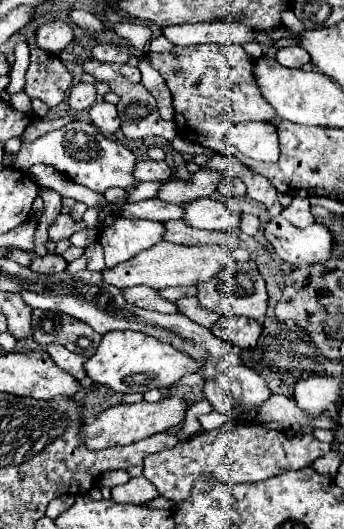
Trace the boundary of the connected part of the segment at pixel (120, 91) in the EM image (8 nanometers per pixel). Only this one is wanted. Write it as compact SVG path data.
M60 50L56 52L56 56L62 60L62 62L72 62L76 66L80 66L84 72L92 74L98 82L108 82L112 92L116 92L120 96L120 102L118 102L118 116L120 116L120 130L124 132L126 138L148 138L148 136L162 136L166 140L174 140L176 138L176 124L174 122L166 122L160 118L158 114L158 108L156 108L156 100L154 96L142 86L142 84L132 84L130 80L126 80L122 74L120 74L120 66L118 64L104 64L104 62L96 62L96 60L84 60L78 58L76 54L68 52L68 50Z

